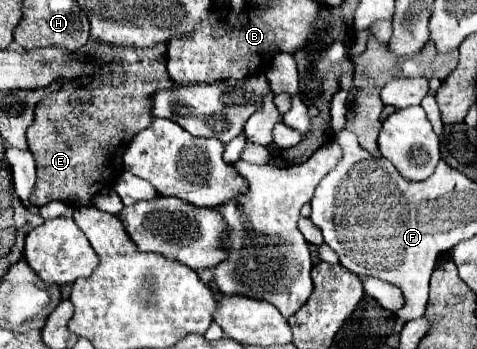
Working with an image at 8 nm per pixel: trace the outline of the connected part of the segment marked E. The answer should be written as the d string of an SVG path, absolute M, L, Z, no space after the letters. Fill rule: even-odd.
M93 43L87 51L89 61L93 61L95 71L79 79L63 81L61 89L45 95L35 107L35 119L27 129L29 151L37 163L37 183L33 187L29 203L41 207L49 201L65 201L71 207L91 205L91 197L99 191L109 189L115 179L123 173L123 151L127 149L131 137L145 129L151 117L151 95L157 89L171 89L175 83L167 75L167 43L155 47L119 47L113 43Z

